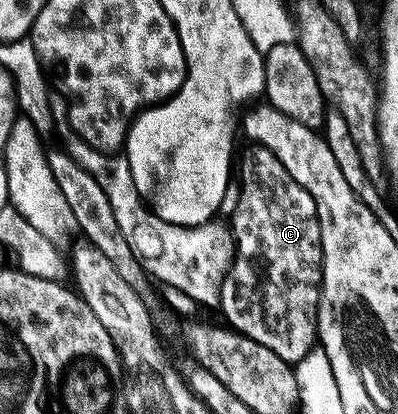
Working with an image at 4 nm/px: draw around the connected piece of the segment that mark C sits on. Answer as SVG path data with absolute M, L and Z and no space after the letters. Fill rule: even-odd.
M260 148L255 152L257 154L252 154L250 158L252 161L252 181L254 183L250 190L251 203L245 205L243 209L241 209L241 214L234 215L232 222L230 221L230 229L236 240L236 256L233 259L230 274L232 281L234 280L236 284L236 290L231 284L225 285L221 289L218 302L222 304L222 312L227 319L224 320L229 324L231 329L235 329L240 333L254 334L257 333L256 330L258 326L264 324L266 329L273 330L272 335L266 338L268 346L273 348L280 358L284 359L289 364L295 364L307 354L311 354L318 342L318 335L316 332L316 306L320 303L320 273L322 272L322 236L320 235L320 225L318 224L318 216L316 215L316 205L310 196L310 192L306 192L306 188L302 188L302 184L296 182L295 179L292 178L287 168L285 168L283 164L280 163L279 159L267 148ZM256 262L260 262L260 266L268 266L268 270L264 270L264 275L248 274L248 266L256 266Z

